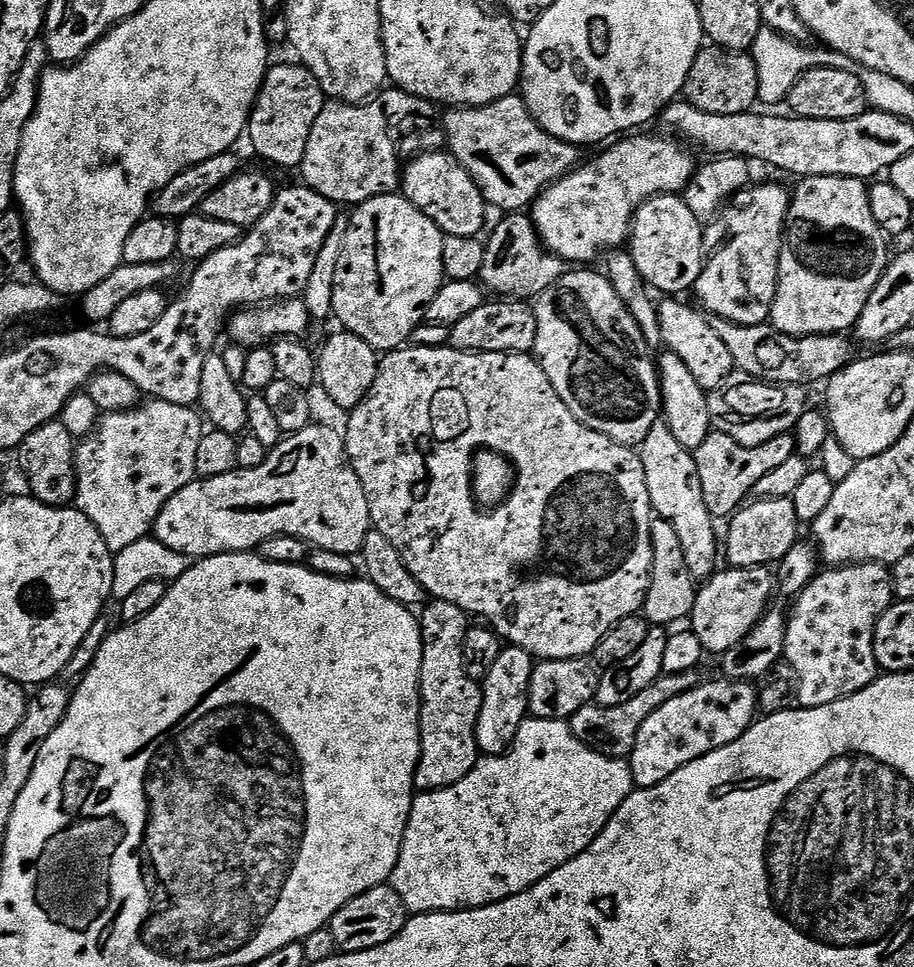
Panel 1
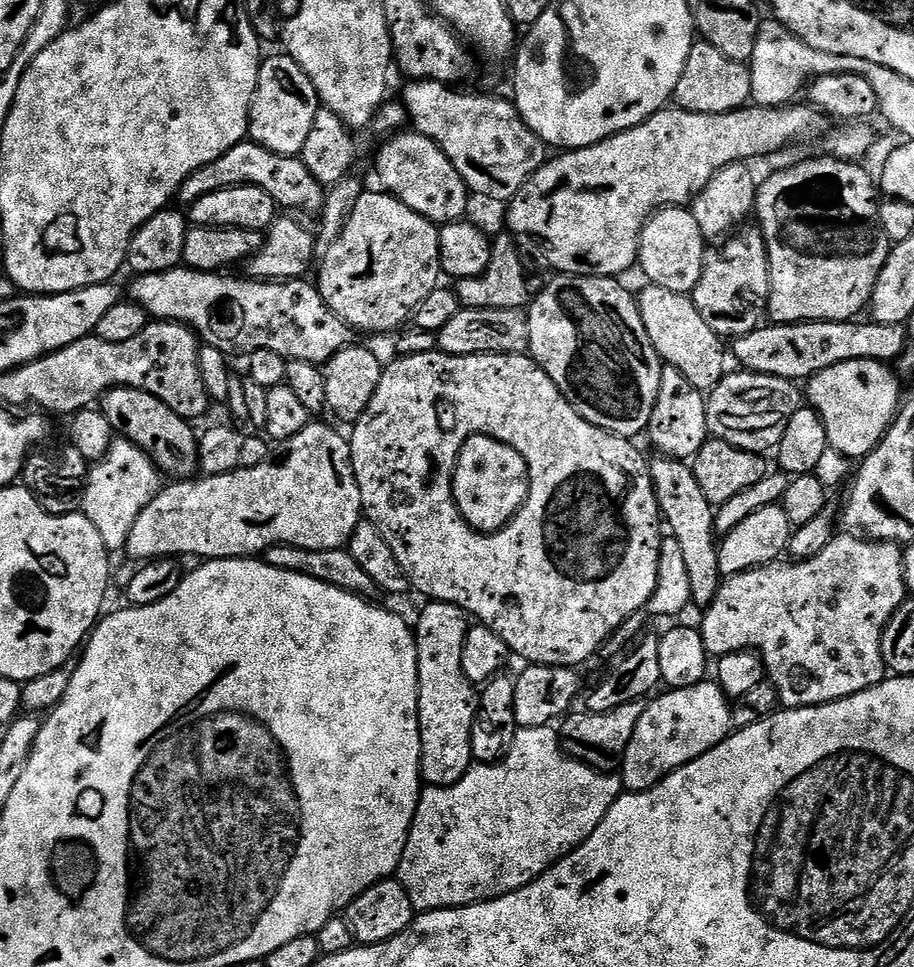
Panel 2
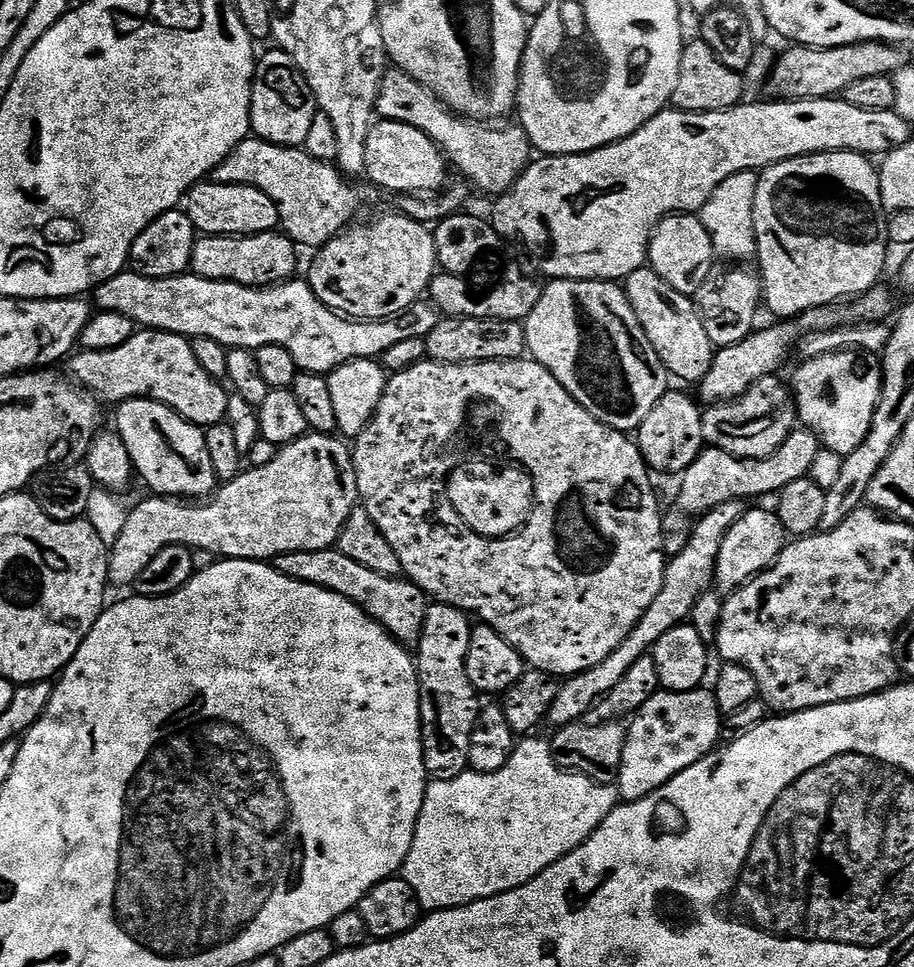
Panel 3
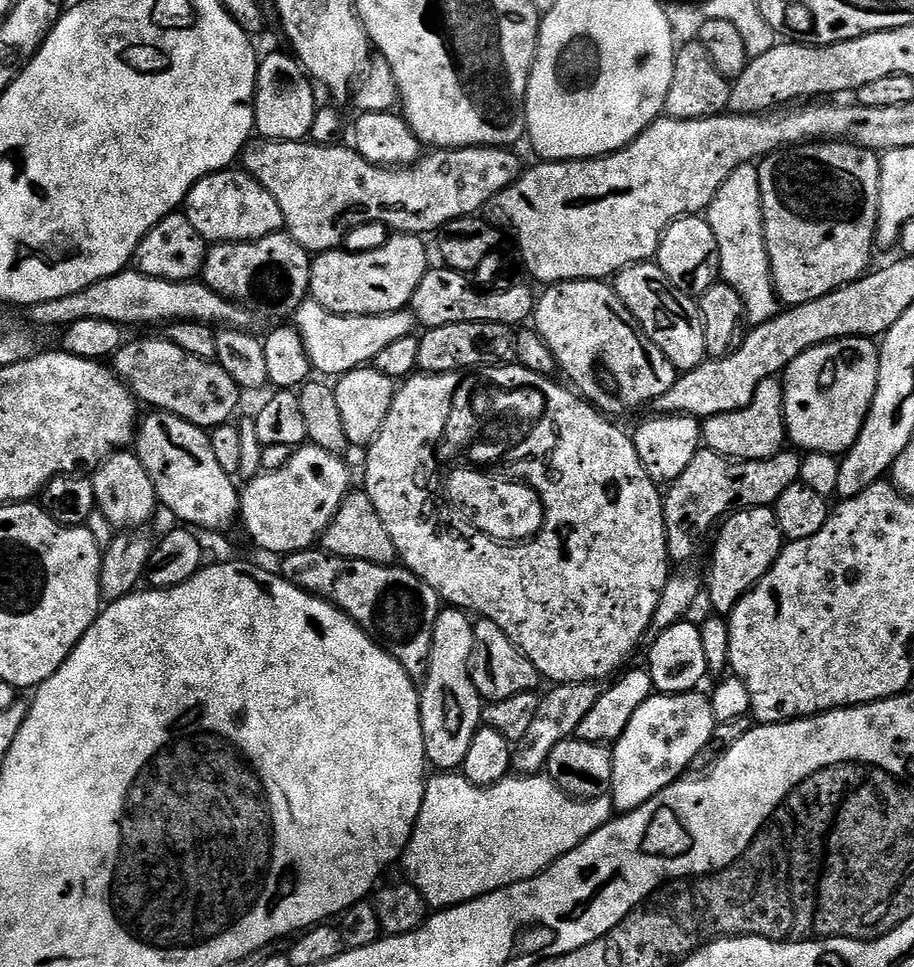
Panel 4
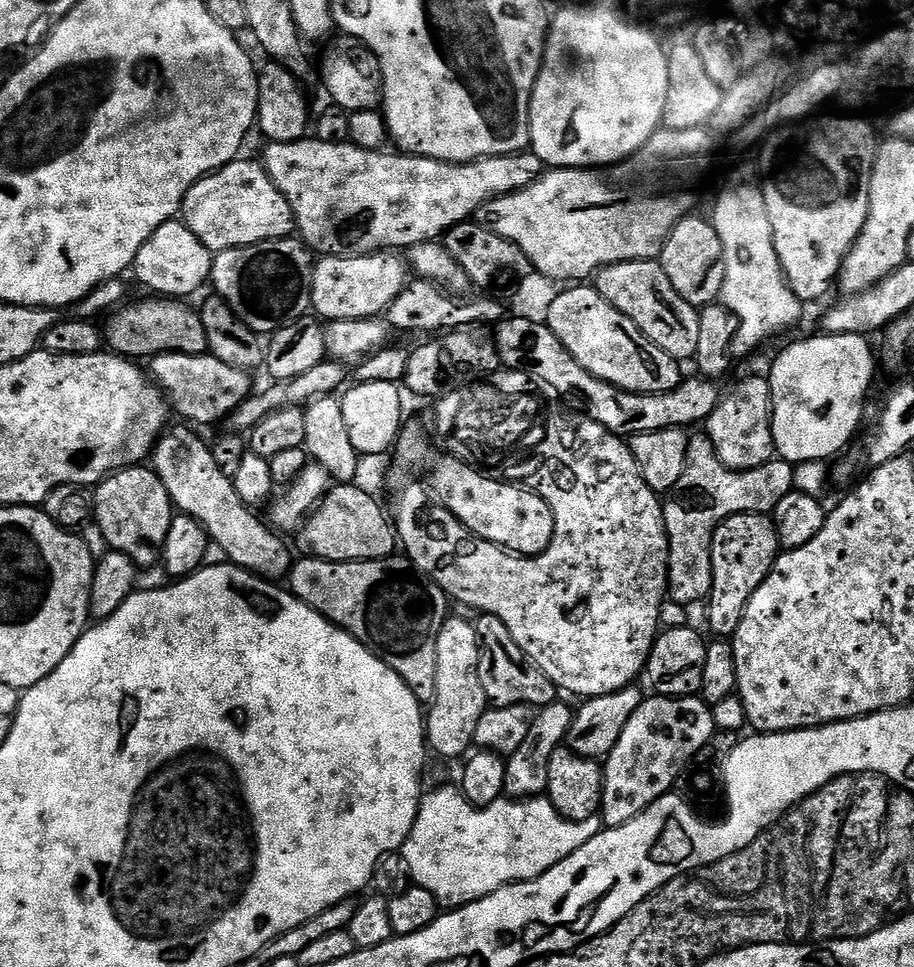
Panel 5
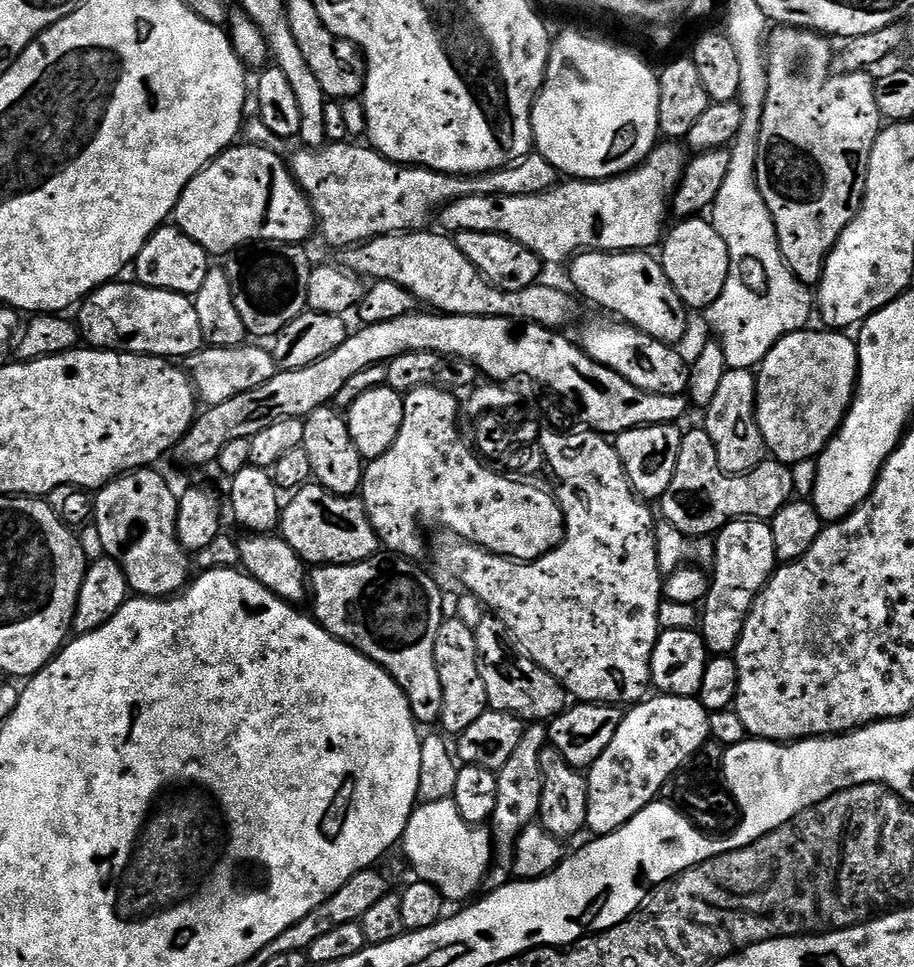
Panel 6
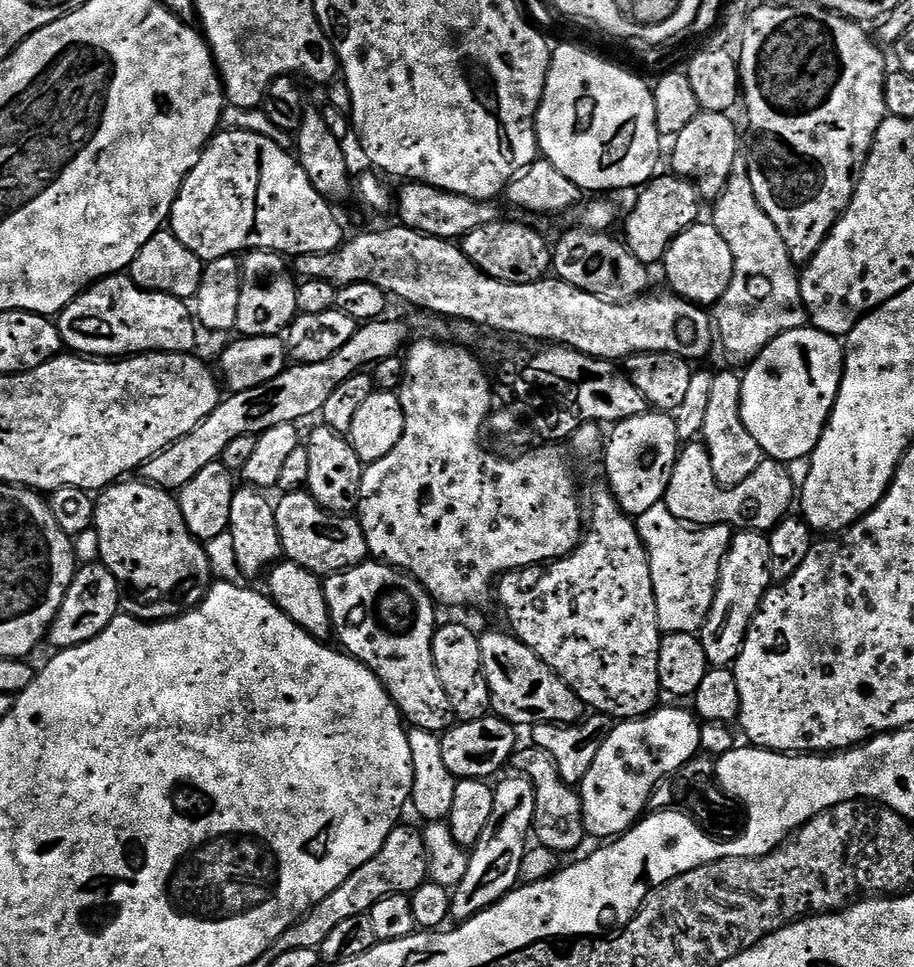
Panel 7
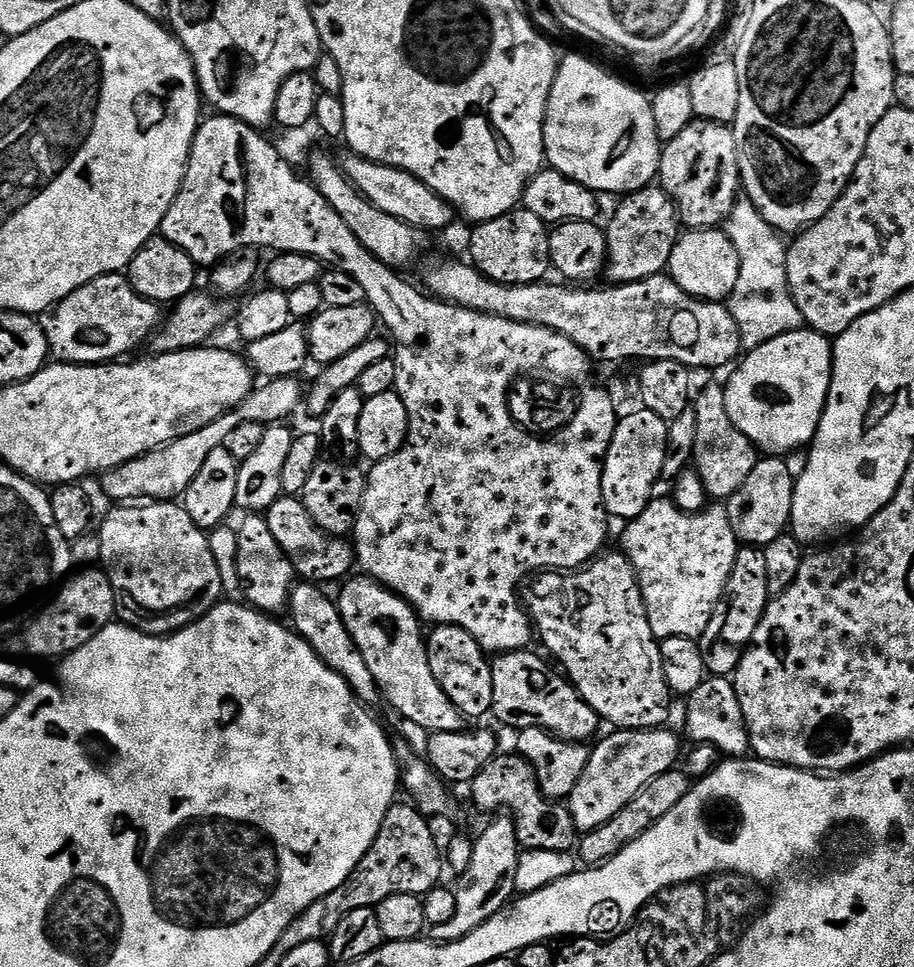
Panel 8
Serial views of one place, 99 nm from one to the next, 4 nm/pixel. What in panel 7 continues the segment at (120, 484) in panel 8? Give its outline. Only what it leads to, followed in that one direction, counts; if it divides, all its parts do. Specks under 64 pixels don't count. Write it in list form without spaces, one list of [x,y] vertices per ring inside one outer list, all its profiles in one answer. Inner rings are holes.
[[[381,318],[361,323],[354,338],[350,338],[350,342],[346,342],[346,346],[338,350],[338,354],[326,358],[326,362],[293,363],[285,367],[284,372],[278,374],[278,378],[262,386],[254,386],[254,390],[242,390],[225,395],[219,406],[197,428],[190,430],[190,434],[178,438],[170,446],[166,446],[166,450],[162,450],[144,463],[143,479],[155,484],[157,488],[179,490],[186,486],[186,482],[190,482],[190,478],[194,478],[194,474],[198,474],[198,470],[217,463],[223,457],[226,446],[234,442],[234,438],[257,437],[274,426],[296,424],[307,416],[315,417],[322,410],[322,406],[326,406],[326,398],[330,398],[334,386],[346,382],[346,378],[350,378],[356,372],[363,372],[369,366],[375,366],[381,360],[397,355],[401,351],[399,348],[405,347],[409,339],[407,326],[388,319]]]

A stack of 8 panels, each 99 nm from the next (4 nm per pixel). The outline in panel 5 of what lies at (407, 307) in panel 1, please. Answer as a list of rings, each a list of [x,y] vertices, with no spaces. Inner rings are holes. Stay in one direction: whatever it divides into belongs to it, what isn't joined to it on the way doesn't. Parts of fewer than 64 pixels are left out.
[[[376,250],[371,254],[324,256],[315,261],[312,270],[311,311],[328,322],[379,317],[387,311],[390,302],[398,296],[409,279],[410,268],[405,257],[392,250]]]

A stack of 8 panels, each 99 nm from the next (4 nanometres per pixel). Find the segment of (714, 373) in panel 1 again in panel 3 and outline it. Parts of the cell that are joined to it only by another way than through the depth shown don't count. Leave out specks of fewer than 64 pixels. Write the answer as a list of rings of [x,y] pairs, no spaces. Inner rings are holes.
[[[650,266],[634,270],[634,274],[623,281],[622,287],[669,377],[676,379],[677,376],[692,386],[699,385],[712,365],[714,345],[710,342],[710,334],[706,334],[706,326],[702,326],[695,303],[674,290],[674,286],[667,284]]]

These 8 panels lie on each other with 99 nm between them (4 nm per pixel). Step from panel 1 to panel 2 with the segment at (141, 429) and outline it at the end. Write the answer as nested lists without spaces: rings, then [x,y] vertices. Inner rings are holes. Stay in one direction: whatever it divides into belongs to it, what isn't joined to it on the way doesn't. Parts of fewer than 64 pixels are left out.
[[[123,438],[113,439],[107,454],[89,467],[82,511],[86,518],[90,518],[90,522],[94,522],[109,553],[123,553],[127,549],[130,530],[134,522],[138,522],[138,514],[146,510],[161,487],[160,469],[142,449]]]

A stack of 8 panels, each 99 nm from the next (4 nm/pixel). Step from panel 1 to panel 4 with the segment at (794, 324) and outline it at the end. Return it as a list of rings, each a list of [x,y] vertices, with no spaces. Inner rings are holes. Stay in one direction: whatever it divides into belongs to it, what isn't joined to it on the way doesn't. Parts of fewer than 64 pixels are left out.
[[[805,142],[787,150],[772,153],[763,157],[758,164],[760,170],[760,202],[764,219],[764,245],[768,261],[772,267],[772,285],[776,291],[777,301],[784,306],[795,306],[814,302],[834,290],[844,288],[850,282],[859,280],[869,271],[868,263],[872,260],[872,248],[877,247],[876,223],[880,205],[880,156],[869,148],[859,148],[857,144],[847,142]]]

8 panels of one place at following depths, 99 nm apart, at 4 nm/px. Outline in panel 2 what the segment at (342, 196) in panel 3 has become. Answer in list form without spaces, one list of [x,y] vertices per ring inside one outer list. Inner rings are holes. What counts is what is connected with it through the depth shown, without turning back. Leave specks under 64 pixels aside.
[[[251,142],[235,144],[230,150],[226,150],[226,154],[222,154],[222,158],[214,158],[214,162],[190,174],[190,178],[182,182],[178,200],[181,200],[184,206],[190,206],[206,194],[223,188],[235,188],[237,184],[252,184],[256,188],[266,190],[266,194],[270,194],[270,198],[274,198],[274,202],[281,209],[295,210],[297,213],[319,213],[326,203],[325,185],[318,183],[312,177],[303,159],[274,154]],[[292,208],[297,208],[297,210]]]

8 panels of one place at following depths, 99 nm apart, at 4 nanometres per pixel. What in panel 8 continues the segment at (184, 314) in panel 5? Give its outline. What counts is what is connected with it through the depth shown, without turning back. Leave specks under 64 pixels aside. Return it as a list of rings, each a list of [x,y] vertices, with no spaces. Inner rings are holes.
[[[127,275],[99,276],[86,286],[76,288],[52,308],[39,313],[49,353],[66,364],[103,364],[116,362],[140,343],[147,341],[162,323],[162,308],[142,298],[132,289]]]

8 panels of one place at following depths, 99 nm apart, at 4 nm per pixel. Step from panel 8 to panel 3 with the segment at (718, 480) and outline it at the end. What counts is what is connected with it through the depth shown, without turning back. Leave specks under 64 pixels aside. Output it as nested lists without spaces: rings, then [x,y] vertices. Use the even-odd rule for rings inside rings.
[[[779,375],[767,376],[754,382],[737,400],[705,407],[702,418],[705,445],[721,448],[743,460],[764,460],[773,456],[798,424],[796,401],[789,385],[780,379]]]

